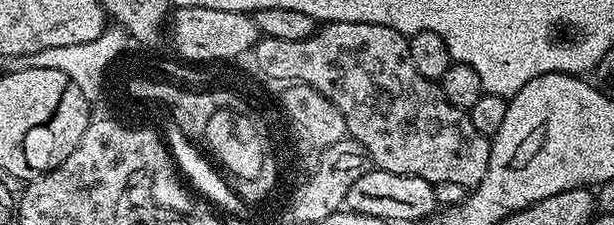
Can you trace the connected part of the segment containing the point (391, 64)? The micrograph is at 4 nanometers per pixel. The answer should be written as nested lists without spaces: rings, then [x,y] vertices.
[[[329,22],[320,25],[305,40],[260,37],[253,49],[254,56],[261,73],[276,78],[282,84],[304,82],[337,104],[341,116],[345,116],[348,135],[367,150],[372,167],[394,174],[417,176],[432,184],[444,182],[447,186],[467,186],[466,188],[478,186],[481,176],[485,176],[485,168],[489,168],[491,139],[473,128],[473,120],[468,111],[449,104],[438,81],[417,72],[406,34],[385,28],[381,24]]]

